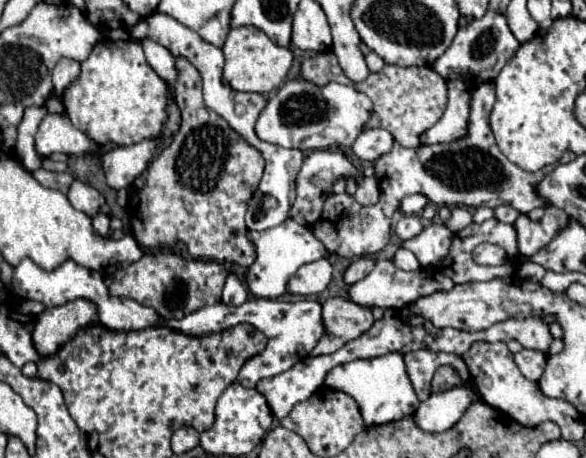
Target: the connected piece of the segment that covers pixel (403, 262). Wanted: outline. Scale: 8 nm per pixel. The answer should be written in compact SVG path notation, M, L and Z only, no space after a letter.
M399 248L399 250L395 252L393 262L395 262L395 266L401 268L401 270L419 270L419 268L421 268L421 266L419 266L419 260L415 258L415 254L413 254L411 250L407 250L407 248Z

